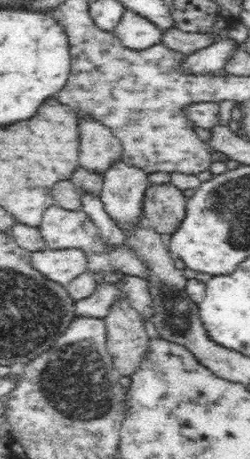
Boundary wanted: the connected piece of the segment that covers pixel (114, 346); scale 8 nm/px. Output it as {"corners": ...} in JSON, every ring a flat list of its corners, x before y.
{"corners":[[117,296,104,318,106,350,122,376,134,373,148,349,149,336,144,322,140,313,124,296]]}

